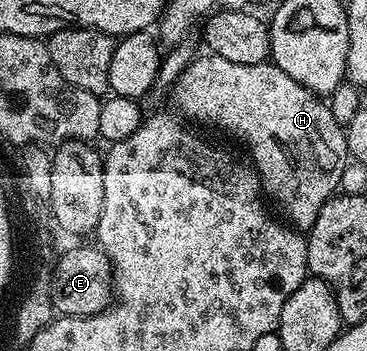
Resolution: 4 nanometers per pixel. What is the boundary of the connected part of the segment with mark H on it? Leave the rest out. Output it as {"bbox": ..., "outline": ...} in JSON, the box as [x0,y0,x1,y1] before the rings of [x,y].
{"bbox":[173,55,350,231],"outline":[[[212,55],[198,56],[180,70],[181,78],[173,89],[173,101],[186,118],[206,121],[217,129],[226,129],[238,137],[253,152],[251,164],[261,178],[262,190],[268,200],[285,212],[284,220],[298,230],[307,231],[319,219],[319,211],[338,192],[337,184],[345,173],[345,161],[350,160],[343,126],[331,115],[328,104],[307,87],[295,83],[287,71],[269,61],[258,65],[230,63]]]}

